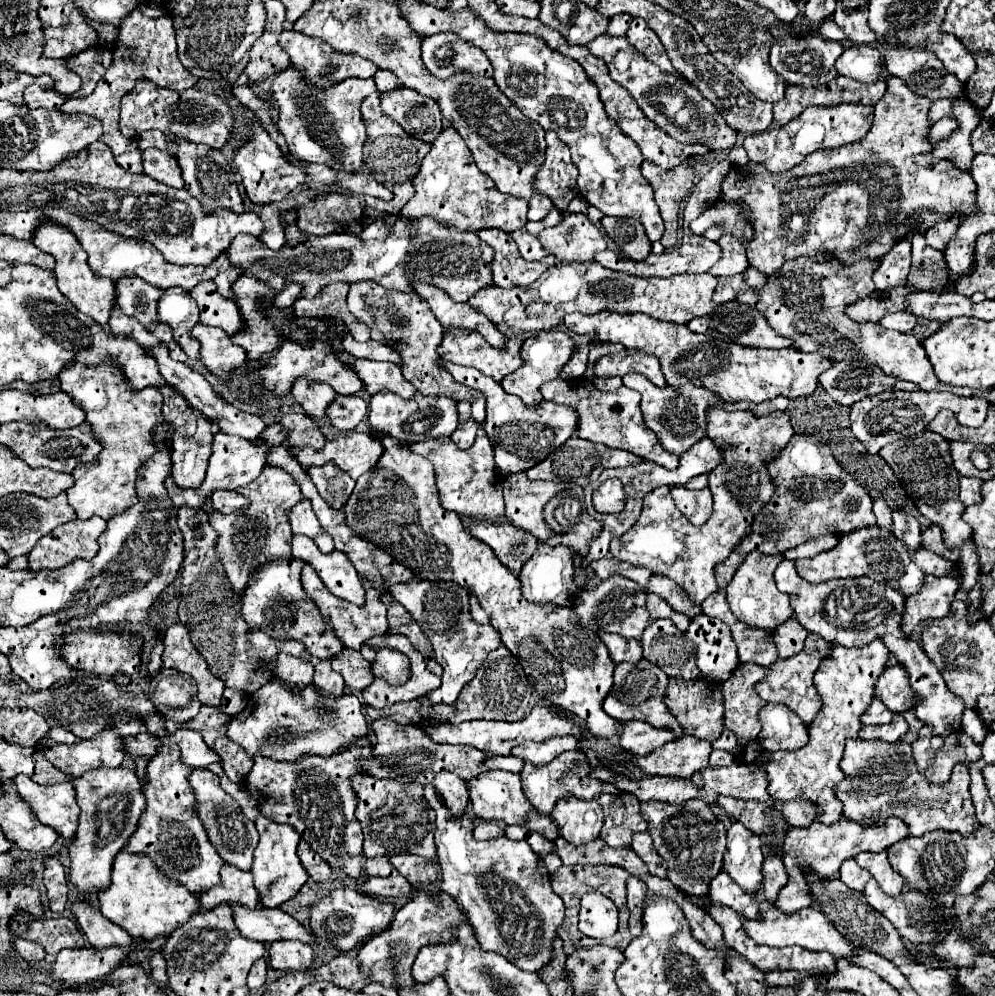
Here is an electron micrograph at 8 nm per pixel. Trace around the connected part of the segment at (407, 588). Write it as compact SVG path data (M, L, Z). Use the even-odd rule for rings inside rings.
M413 578L407 584L391 586L391 594L397 602L401 602L409 610L409 614L415 618L423 634L431 640L435 658L443 666L443 684L427 694L429 702L433 706L435 704L453 706L463 684L471 682L483 660L489 656L489 652L501 646L501 636L493 626L489 624L481 626L471 618L469 592L465 592L465 588L461 588L455 582L429 582Z

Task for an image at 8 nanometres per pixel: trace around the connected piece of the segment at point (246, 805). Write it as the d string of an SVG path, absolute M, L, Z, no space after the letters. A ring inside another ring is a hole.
M213 763L205 768L211 770L220 778L222 789L230 794L239 806L242 808L243 814L252 822L255 822L257 814L259 814L259 802L252 796L248 790L242 789L238 784L231 782L226 776L220 763Z

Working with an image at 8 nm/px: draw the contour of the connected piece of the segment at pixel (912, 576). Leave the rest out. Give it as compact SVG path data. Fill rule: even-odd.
M877 526L871 528L861 528L855 530L847 536L839 538L837 548L823 552L815 558L809 560L797 560L797 572L809 580L809 582L827 582L833 578L873 578L879 584L885 586L893 586L897 592L901 592L905 598L913 596L915 592L919 592L921 584L923 584L923 576L953 576L955 580L959 580L961 584L961 574L955 568L955 564L949 564L947 560L943 560L941 556L927 552L923 548L919 548L913 556L909 556L907 548L895 538L893 532L881 530Z

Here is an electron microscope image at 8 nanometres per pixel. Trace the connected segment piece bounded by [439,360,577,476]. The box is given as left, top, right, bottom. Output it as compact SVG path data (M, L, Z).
M439 360L439 364L445 370L449 370L457 382L475 388L485 396L487 400L485 432L493 444L497 472L501 472L501 476L509 476L525 468L531 468L577 432L577 412L573 412L573 408L569 406L561 406L553 402L541 402L539 406L525 406L517 396L503 392L499 382L489 380L489 376L483 376L475 368L457 366L445 360Z

